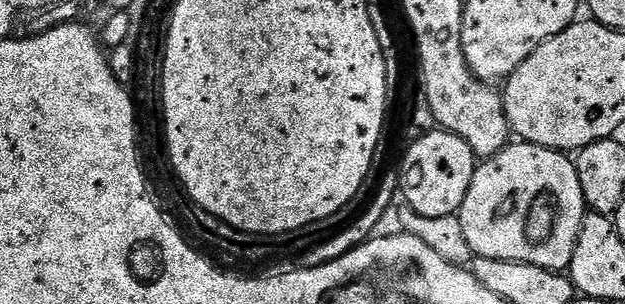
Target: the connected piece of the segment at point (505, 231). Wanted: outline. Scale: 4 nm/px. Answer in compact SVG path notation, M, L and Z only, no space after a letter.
M517 140L478 165L471 188L467 188L459 217L463 224L463 236L467 236L467 244L471 244L476 257L565 272L573 259L586 213L585 197L583 188L579 188L579 172L574 159L560 150L548 150Z

